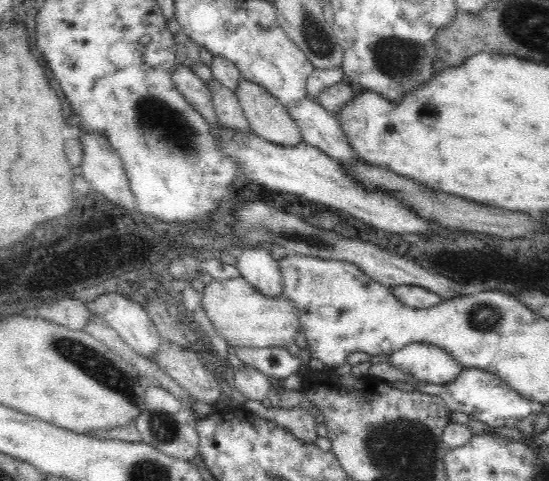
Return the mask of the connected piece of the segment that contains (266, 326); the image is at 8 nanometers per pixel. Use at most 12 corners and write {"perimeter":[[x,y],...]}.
{"perimeter":[[241,276],[201,292],[231,346],[287,347],[300,322],[282,294]]}

